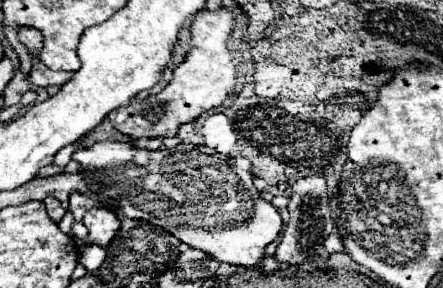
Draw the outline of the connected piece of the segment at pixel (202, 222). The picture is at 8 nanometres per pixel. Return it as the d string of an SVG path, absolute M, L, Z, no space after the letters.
M95 142L89 148L77 148L73 152L73 160L79 164L79 174L87 180L87 186L93 186L93 180L103 180L103 188L99 190L101 198L89 198L81 192L69 194L69 210L75 214L79 222L87 210L105 206L109 210L119 208L121 216L131 220L143 220L155 224L175 238L185 242L191 248L199 248L207 252L211 258L219 262L229 262L235 266L257 266L263 262L265 248L281 234L283 220L269 204L259 196L259 190L253 186L253 178L245 170L237 170L229 156L223 156L207 146L193 146L193 144L179 144L173 150L139 150L131 146L131 142Z

